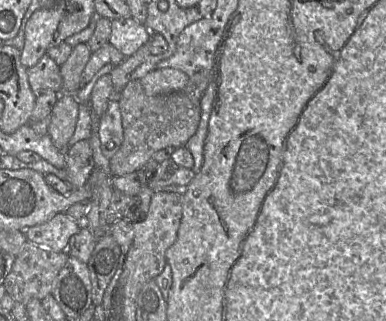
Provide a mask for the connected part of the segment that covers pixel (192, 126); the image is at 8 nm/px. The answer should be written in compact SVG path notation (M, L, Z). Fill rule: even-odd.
M201 70L189 77L182 90L162 95L147 95L141 81L131 79L117 100L124 137L118 151L109 160L111 176L122 177L142 169L160 150L185 146L198 128L201 117L200 101L211 79L212 70Z

